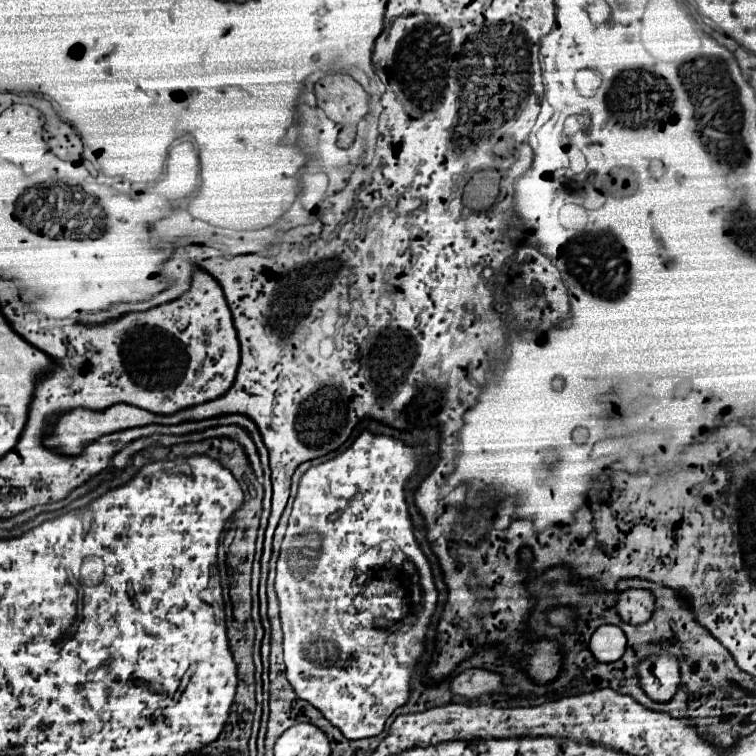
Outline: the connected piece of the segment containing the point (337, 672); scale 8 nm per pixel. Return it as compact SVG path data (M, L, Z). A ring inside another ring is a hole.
M364 431L346 451L328 459L316 467L310 467L300 481L298 495L294 501L294 509L290 515L288 531L282 541L282 551L276 569L276 595L280 603L280 621L284 633L284 665L286 665L286 679L290 681L296 695L316 707L336 729L342 731L346 739L366 739L380 735L384 731L386 719L394 713L394 709L402 707L410 697L410 675L416 667L418 657L424 651L424 633L430 625L430 617L436 609L438 591L432 581L432 571L428 559L424 557L422 549L414 541L412 521L408 515L408 505L404 499L404 485L416 473L420 465L422 447L408 447L402 441L386 435L372 435Z

